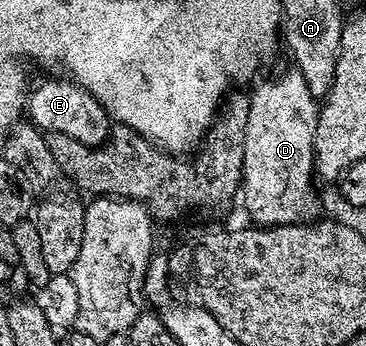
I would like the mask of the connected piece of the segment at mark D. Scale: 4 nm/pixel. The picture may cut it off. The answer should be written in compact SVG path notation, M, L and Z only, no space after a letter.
M290 67L282 77L273 77L265 81L257 90L252 90L249 98L249 114L247 115L247 127L245 128L245 150L243 151L243 197L245 193L245 209L254 217L256 224L261 227L272 227L275 225L299 225L309 223L318 216L317 193L313 190L315 182L315 170L313 168L313 144L315 143L315 127L319 116L318 98L311 95L307 87L307 79L303 77L300 69Z

